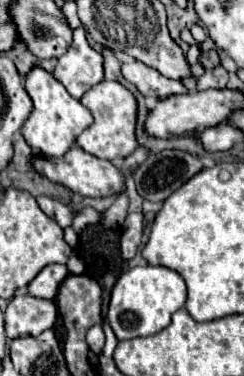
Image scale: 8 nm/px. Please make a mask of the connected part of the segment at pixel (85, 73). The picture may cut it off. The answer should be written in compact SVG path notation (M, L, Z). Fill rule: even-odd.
M82 27L73 31L71 47L59 57L53 75L75 99L81 99L87 89L103 81L103 55L87 43Z

